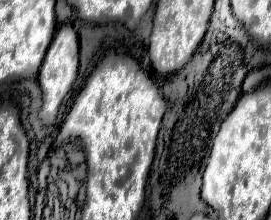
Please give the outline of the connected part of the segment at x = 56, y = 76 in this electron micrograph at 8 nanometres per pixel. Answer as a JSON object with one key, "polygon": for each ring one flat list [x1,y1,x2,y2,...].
{"polygon":[[71,23,57,29,43,65,39,69,39,87,43,93,43,107,39,117,45,125,51,125,57,117,63,97,69,93,79,67,79,41]]}

